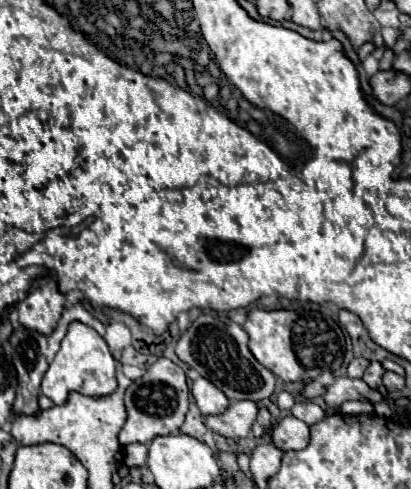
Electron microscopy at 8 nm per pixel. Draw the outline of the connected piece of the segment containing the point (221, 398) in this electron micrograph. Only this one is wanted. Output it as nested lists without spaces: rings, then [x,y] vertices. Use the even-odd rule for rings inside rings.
[[[196,378],[192,382],[192,396],[200,408],[202,414],[220,414],[228,406],[228,398],[224,396],[222,390],[218,390],[210,380],[206,378]]]

